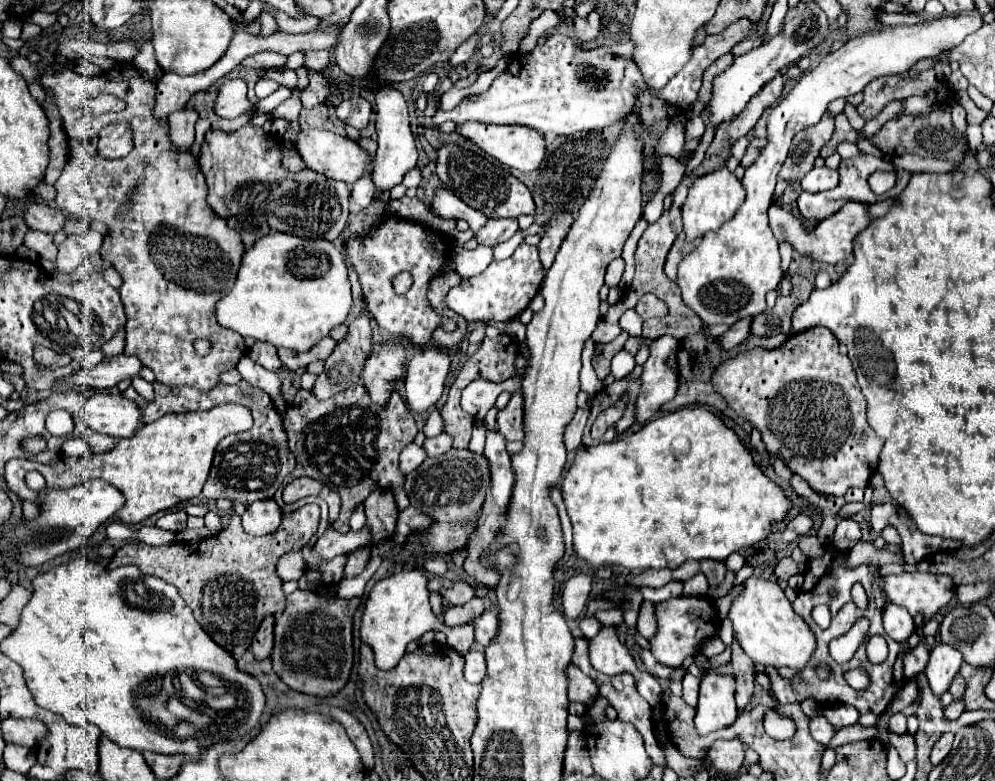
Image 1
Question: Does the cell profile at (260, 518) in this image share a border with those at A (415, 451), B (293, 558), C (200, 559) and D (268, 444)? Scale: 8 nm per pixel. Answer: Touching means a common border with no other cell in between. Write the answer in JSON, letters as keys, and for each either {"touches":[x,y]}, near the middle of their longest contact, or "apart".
{"A":"apart","B":"apart","C":{"touches":[259,535]},"D":{"touches":[253,502]}}

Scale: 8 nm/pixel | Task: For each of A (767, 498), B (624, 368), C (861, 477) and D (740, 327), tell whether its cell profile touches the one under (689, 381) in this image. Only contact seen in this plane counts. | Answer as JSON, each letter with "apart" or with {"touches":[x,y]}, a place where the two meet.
{"A":{"touches":[698,405]},"B":"apart","C":{"touches":[732,358]},"D":{"touches":[734,347]}}

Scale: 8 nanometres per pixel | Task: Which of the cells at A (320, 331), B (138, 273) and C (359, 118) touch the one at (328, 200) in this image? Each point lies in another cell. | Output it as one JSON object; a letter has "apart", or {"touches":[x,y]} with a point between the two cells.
{"A":{"touches":[303,236]},"B":{"touches":[207,192]},"C":"apart"}

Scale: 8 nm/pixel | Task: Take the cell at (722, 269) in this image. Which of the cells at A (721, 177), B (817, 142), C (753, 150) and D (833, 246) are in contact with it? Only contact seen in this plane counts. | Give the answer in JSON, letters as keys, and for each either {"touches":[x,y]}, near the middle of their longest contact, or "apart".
{"A":{"touches":[732,217]},"B":{"touches":[793,138]},"C":{"touches":[758,155]},"D":{"touches":[769,225]}}

